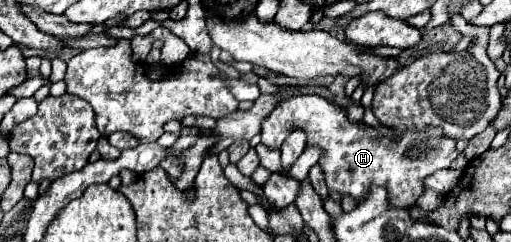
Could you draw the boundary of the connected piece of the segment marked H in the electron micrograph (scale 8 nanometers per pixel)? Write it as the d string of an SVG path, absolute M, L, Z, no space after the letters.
M320 96L284 98L262 122L260 142L268 148L280 148L284 138L294 130L306 132L308 148L324 150L320 166L330 190L362 200L372 184L384 186L388 190L388 202L394 208L410 208L414 200L424 192L422 180L436 170L450 168L452 160L458 156L454 148L456 140L442 138L442 130L438 128L428 128L422 132L398 132L398 136L392 140L392 128L382 126L382 130L378 132L378 128L372 128L364 122L352 124L342 108Z

